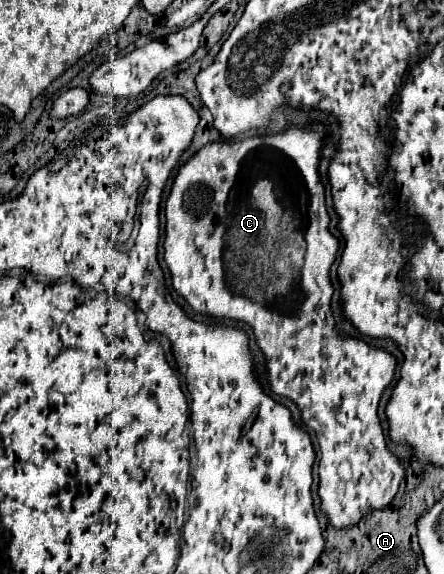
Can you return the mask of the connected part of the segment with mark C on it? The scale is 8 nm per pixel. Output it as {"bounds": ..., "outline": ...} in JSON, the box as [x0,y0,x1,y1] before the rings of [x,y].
{"bounds":[165,126,405,528],"outline":[[[291,126],[285,132],[269,134],[269,136],[255,136],[255,138],[245,138],[233,144],[207,144],[203,146],[191,160],[187,160],[181,168],[179,174],[173,182],[165,216],[167,216],[167,238],[165,238],[165,262],[171,270],[171,282],[173,288],[187,300],[187,304],[201,314],[209,314],[219,320],[239,320],[251,326],[255,332],[255,338],[259,346],[263,348],[267,356],[267,370],[269,370],[269,384],[275,394],[291,398],[303,412],[303,422],[307,428],[313,428],[319,440],[321,448],[321,465],[319,466],[319,488],[318,494],[321,499],[321,508],[327,514],[329,522],[335,528],[345,528],[349,524],[357,524],[369,510],[385,508],[391,504],[393,496],[397,494],[397,488],[405,476],[405,468],[397,460],[395,454],[389,454],[379,416],[377,416],[377,404],[381,400],[381,394],[385,386],[392,380],[396,370],[396,360],[389,352],[373,348],[365,342],[359,342],[355,338],[345,338],[337,334],[333,312],[331,312],[331,298],[333,298],[333,286],[329,280],[329,268],[335,260],[339,241],[329,232],[329,214],[325,206],[325,194],[323,194],[323,184],[319,180],[317,164],[319,164],[319,154],[321,154],[321,138],[327,134],[323,126],[313,126],[309,130],[301,130]]]}

